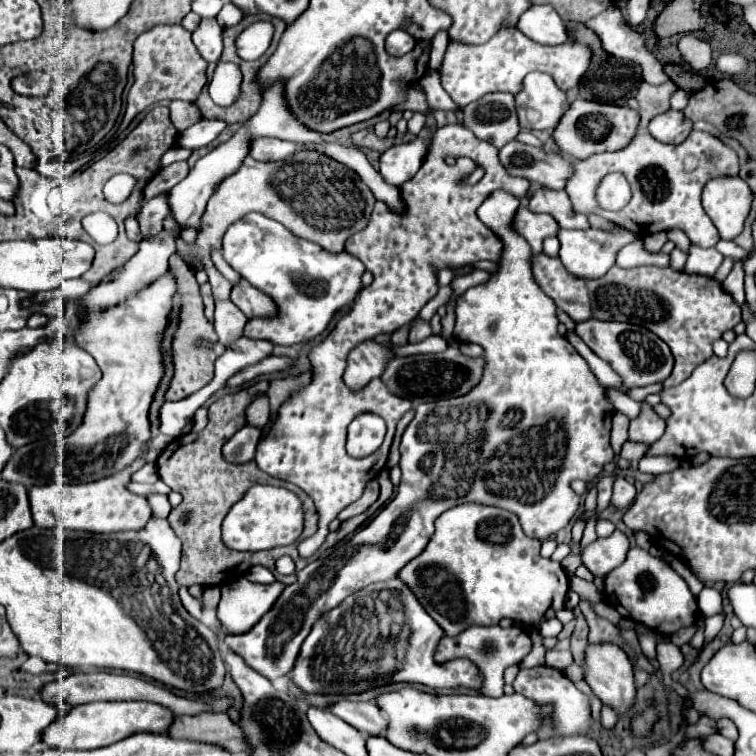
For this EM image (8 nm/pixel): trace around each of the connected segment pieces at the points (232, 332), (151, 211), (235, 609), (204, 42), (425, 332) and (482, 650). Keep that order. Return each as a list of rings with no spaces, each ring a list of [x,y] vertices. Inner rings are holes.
[[[215,301],[214,329],[221,344],[228,347],[242,336],[248,321],[244,313],[230,301]]]
[[[168,193],[156,195],[150,201],[146,201],[138,213],[138,223],[142,237],[152,237],[162,231],[162,221],[170,215],[168,207]]]
[[[236,579],[224,583],[222,599],[216,609],[222,629],[230,635],[242,635],[250,631],[258,619],[274,605],[274,599],[282,593],[282,583],[260,585],[248,579]]]
[[[204,19],[192,33],[192,41],[206,61],[218,61],[222,53],[222,27],[216,21]]]
[[[414,321],[412,323],[412,327],[410,327],[410,343],[420,343],[422,339],[426,339],[428,335],[432,333],[432,329],[430,329],[430,323],[426,323],[426,321]]]
[[[472,625],[466,631],[462,631],[462,635],[456,637],[442,637],[442,643],[436,651],[436,659],[438,663],[442,661],[450,661],[456,657],[468,657],[472,663],[478,663],[478,667],[482,667],[484,675],[486,675],[486,691],[482,691],[484,695],[490,697],[500,697],[504,691],[504,669],[510,665],[518,665],[528,653],[530,653],[530,637],[526,631],[522,631],[518,625],[512,625],[508,629],[500,627],[500,625],[492,625],[492,627],[482,627],[482,625]]]

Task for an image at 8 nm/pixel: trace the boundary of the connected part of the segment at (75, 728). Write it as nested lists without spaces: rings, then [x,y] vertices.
[[[116,701],[116,703],[86,703],[76,705],[70,711],[66,711],[60,719],[56,719],[52,725],[48,725],[40,741],[46,747],[58,747],[58,749],[100,749],[106,745],[112,745],[116,741],[122,741],[134,733],[166,733],[166,727],[170,727],[174,715],[166,711],[162,705],[146,703],[146,701]]]

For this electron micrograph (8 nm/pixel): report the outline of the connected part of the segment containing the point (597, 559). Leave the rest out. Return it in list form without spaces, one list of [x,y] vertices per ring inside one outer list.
[[[616,529],[610,537],[598,537],[594,543],[590,543],[582,553],[582,563],[594,575],[602,577],[626,559],[628,547],[628,537]]]

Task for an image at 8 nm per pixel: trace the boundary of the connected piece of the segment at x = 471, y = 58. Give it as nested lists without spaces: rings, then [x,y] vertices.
[[[502,27],[490,41],[484,45],[468,45],[462,41],[448,41],[448,49],[444,53],[440,77],[442,87],[452,97],[458,107],[466,107],[468,103],[480,99],[492,91],[506,91],[518,93],[522,89],[522,79],[530,71],[548,73],[554,83],[566,91],[576,87],[582,75],[588,71],[590,65],[590,49],[586,45],[568,41],[562,45],[538,45],[522,35],[516,27]]]

